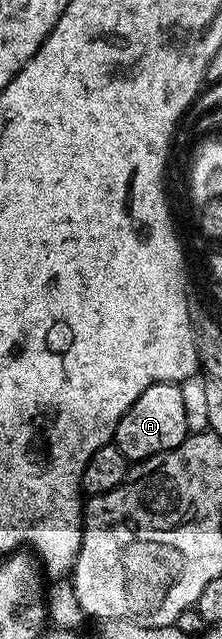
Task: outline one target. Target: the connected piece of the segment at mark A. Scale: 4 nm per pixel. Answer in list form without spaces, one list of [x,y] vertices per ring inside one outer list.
[[[161,383],[151,384],[139,395],[137,402],[133,402],[129,406],[129,410],[123,413],[123,417],[119,419],[113,442],[121,450],[121,454],[127,456],[128,461],[138,462],[181,446],[181,442],[186,440],[188,435],[187,423],[185,422],[185,405],[181,399],[179,384]]]

